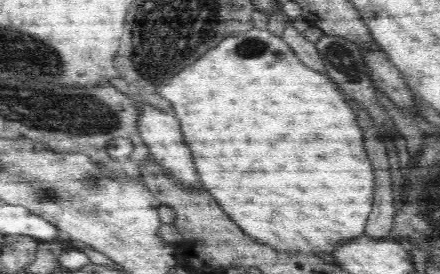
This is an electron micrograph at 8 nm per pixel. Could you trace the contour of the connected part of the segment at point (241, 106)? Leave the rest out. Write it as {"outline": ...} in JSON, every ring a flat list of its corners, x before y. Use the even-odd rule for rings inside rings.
{"outline":[[251,26,248,30,243,31,243,35,223,39,215,49,207,51,207,55,203,55,203,59,199,59,191,67,183,69,167,85,157,87,156,91,161,97,171,101,171,105,177,111,185,143,193,151,195,165,199,169,203,185,209,189,209,193,215,197,215,201,231,215,231,219,249,237,285,253,297,250,297,252,317,256,321,253,331,255,331,247,338,244,335,241,339,241,339,237,353,238,365,233,365,225,367,225,369,213,373,211,373,201,375,201,373,199,373,195,375,195,375,171,373,171,371,159,365,151,363,131,357,125,355,111,345,100,343,92,339,90,334,80,327,74,303,64,297,57,295,50,282,37,273,35,269,30]]}

